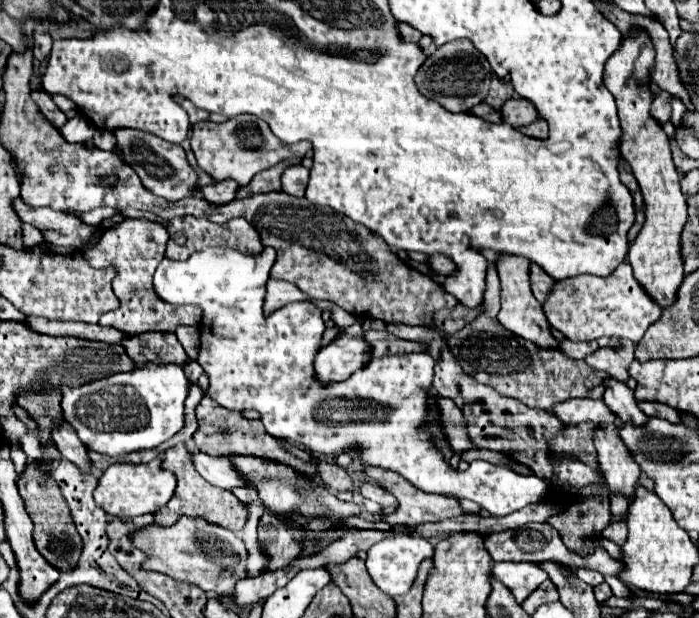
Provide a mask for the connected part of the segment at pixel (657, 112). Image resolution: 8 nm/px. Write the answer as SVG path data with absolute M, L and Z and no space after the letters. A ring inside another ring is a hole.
M659 91L657 97L653 99L653 105L651 105L651 117L657 119L661 125L667 123L669 121L669 115L671 115L669 99L671 99L671 95L667 91Z

